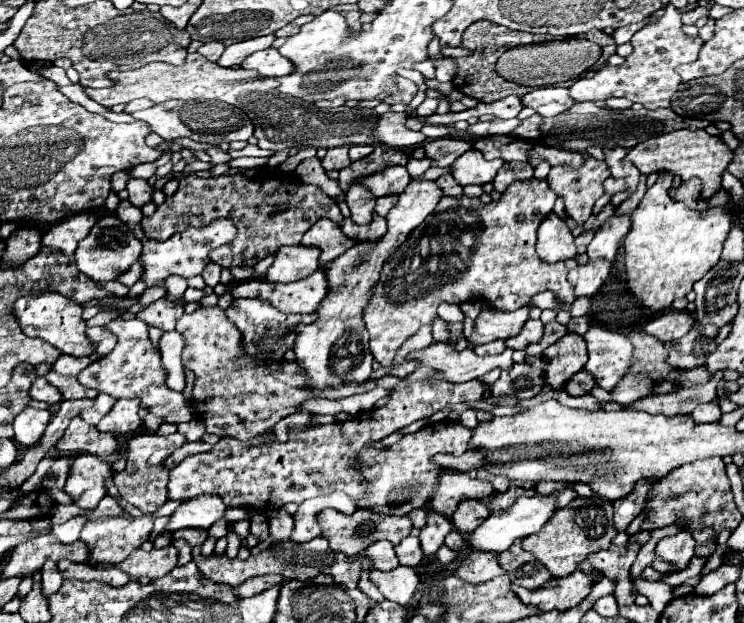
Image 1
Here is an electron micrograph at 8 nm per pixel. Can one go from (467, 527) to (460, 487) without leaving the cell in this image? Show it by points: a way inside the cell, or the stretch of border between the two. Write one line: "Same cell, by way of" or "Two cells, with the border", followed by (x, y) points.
Two cells, with the border (451, 519), (454, 515), (454, 512), (456, 512), (457, 507), (460, 505), (460, 502), (465, 502), (469, 499), (486, 501)

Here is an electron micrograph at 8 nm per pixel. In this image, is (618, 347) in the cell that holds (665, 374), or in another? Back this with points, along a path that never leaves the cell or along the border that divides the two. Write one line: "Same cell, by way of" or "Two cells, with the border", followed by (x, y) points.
Two cells, with the border (612, 391), (618, 385), (620, 378), (623, 378), (624, 374), (628, 373), (628, 368), (631, 366), (633, 346), (627, 335)

